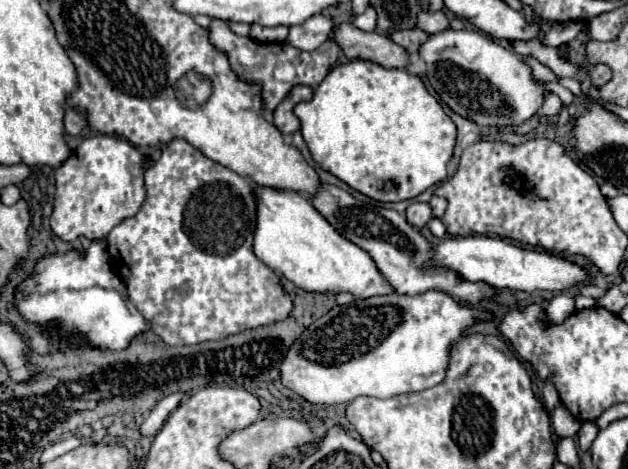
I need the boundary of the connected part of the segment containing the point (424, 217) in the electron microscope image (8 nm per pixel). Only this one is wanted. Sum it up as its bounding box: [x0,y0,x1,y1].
[406,203,432,227]

